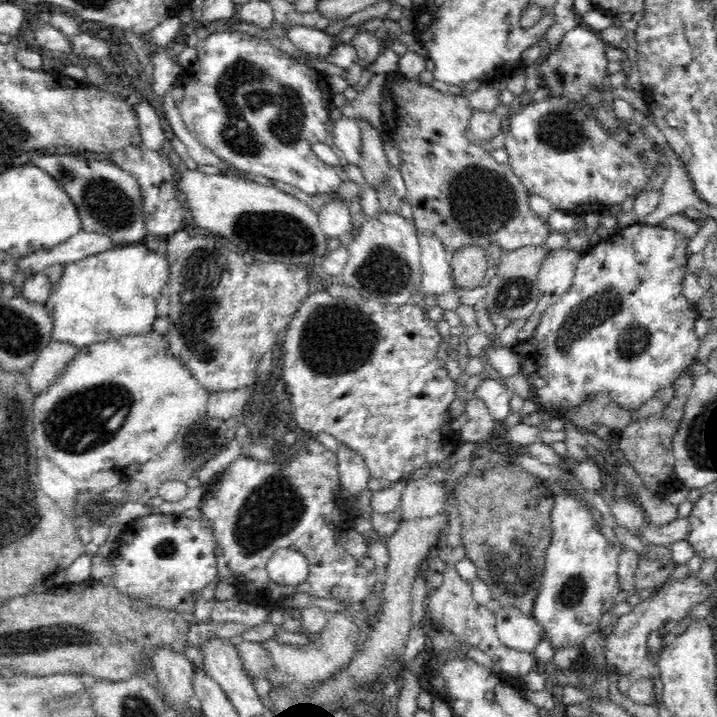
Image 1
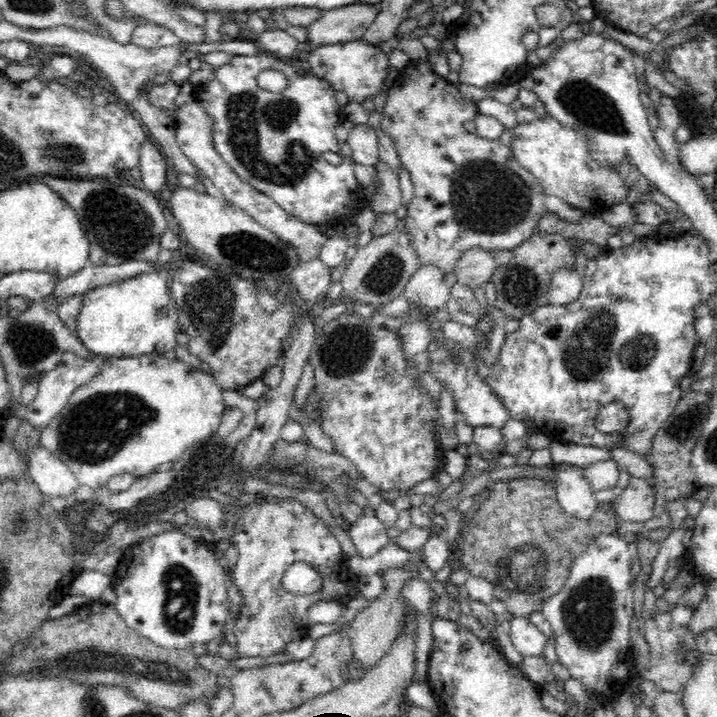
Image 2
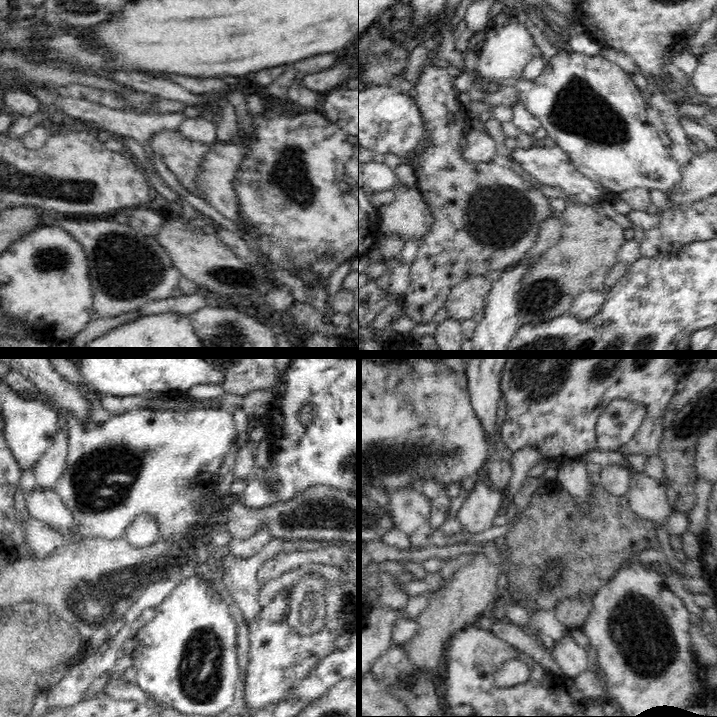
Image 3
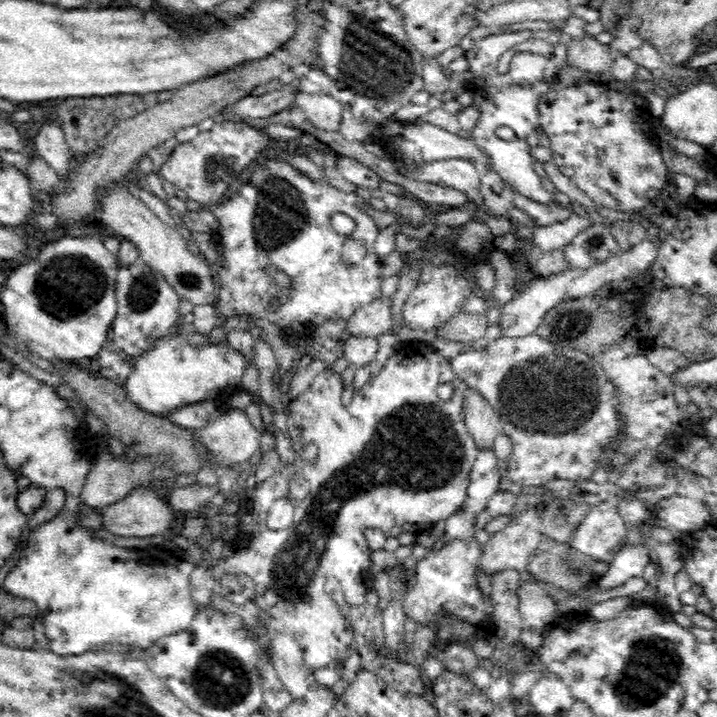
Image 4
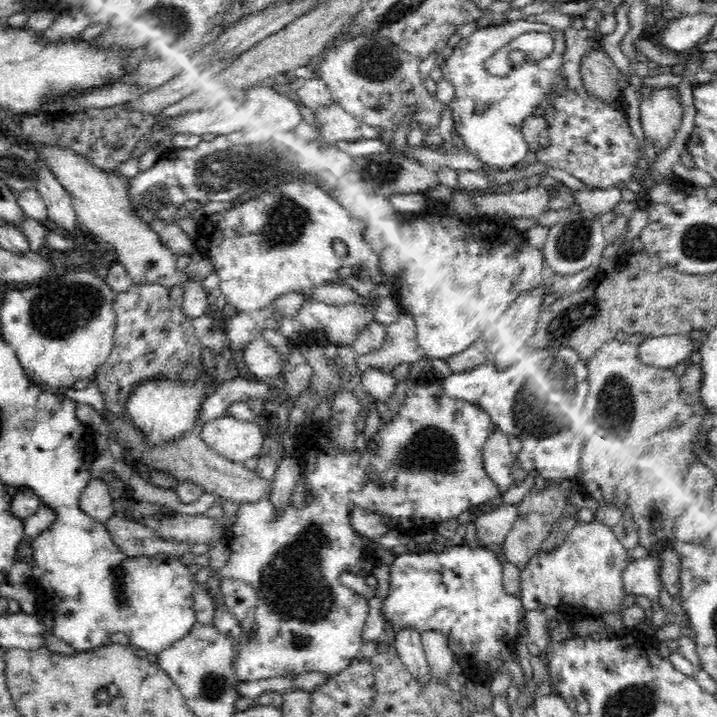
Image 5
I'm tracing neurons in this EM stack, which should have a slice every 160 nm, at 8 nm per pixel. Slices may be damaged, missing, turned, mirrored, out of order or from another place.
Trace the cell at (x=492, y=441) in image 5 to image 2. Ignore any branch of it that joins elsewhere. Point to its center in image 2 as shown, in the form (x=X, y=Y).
(x=427, y=288)

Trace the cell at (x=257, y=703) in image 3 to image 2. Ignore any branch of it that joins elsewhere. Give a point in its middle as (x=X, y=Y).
(x=271, y=536)

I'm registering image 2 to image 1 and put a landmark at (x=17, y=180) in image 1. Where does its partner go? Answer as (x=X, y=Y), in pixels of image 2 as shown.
(x=26, y=193)

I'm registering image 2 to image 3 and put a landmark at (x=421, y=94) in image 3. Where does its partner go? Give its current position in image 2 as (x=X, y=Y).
(x=410, y=66)

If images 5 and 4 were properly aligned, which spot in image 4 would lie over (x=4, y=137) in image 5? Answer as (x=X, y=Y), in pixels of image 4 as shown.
(x=19, y=122)

